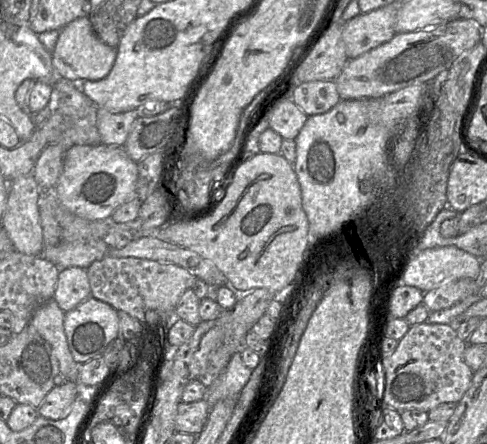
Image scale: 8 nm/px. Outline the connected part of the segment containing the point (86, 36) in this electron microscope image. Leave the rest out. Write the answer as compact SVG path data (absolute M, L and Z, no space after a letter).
M79 17L60 30L51 56L52 65L59 76L75 83L83 83L105 78L114 65L117 49L106 45L96 36L89 17Z

